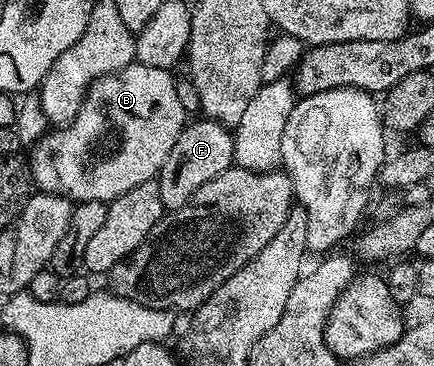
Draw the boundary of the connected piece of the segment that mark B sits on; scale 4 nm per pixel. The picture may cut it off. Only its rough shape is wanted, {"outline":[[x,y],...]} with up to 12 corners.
{"outline":[[172,71],[101,76],[27,164],[108,202],[154,179],[187,123]]}

